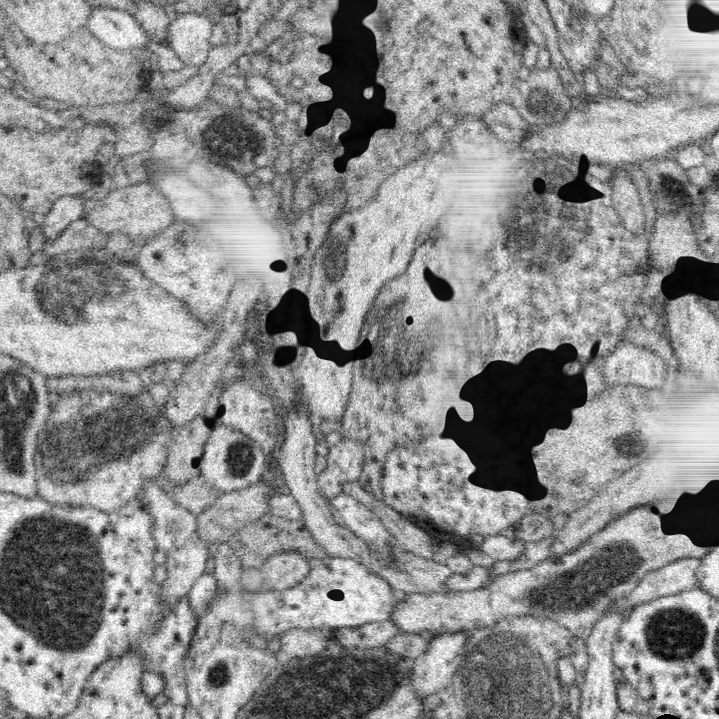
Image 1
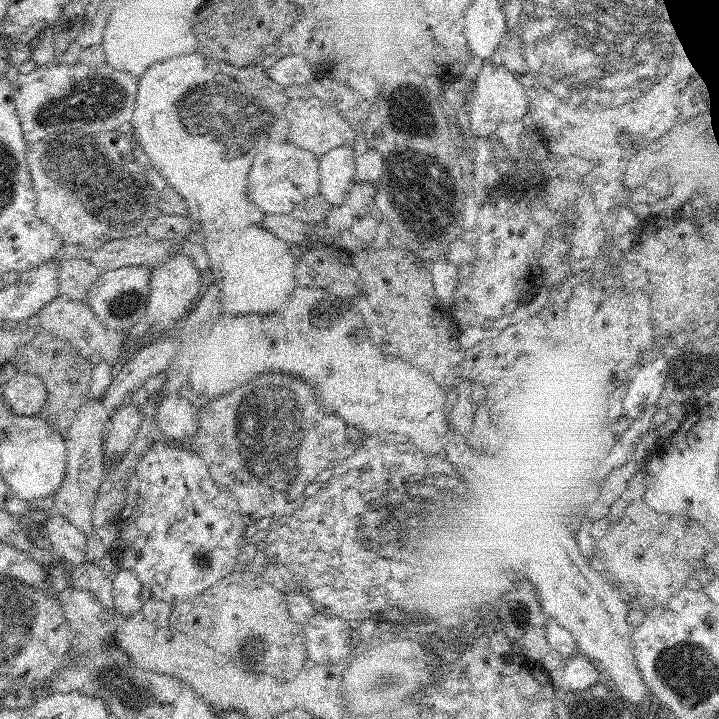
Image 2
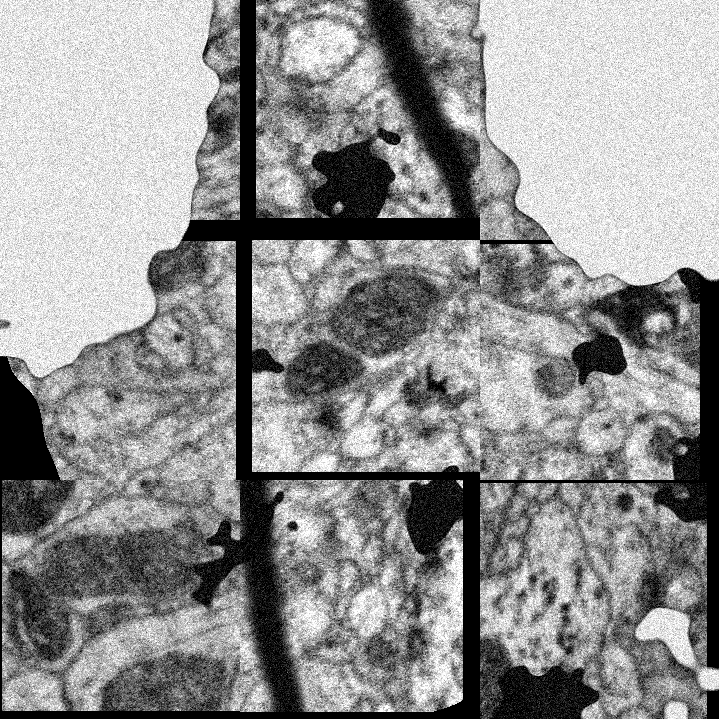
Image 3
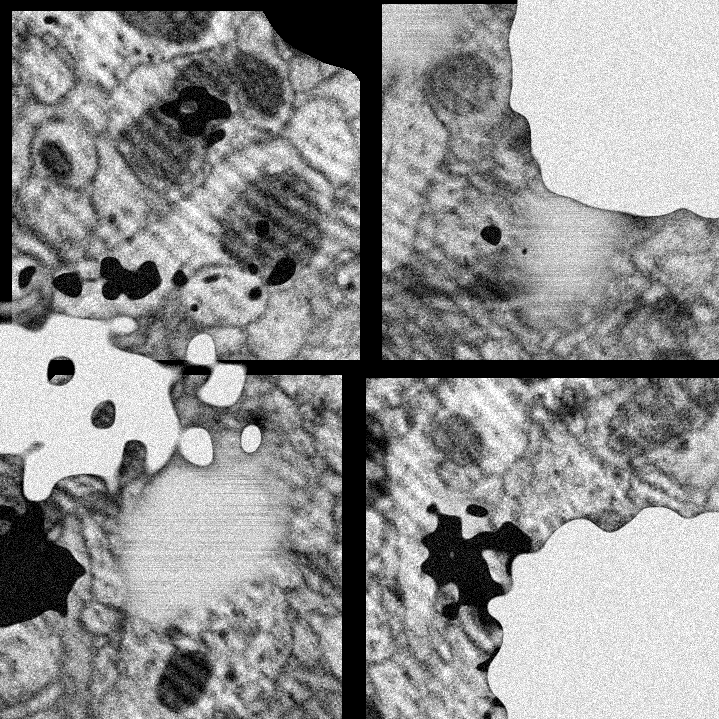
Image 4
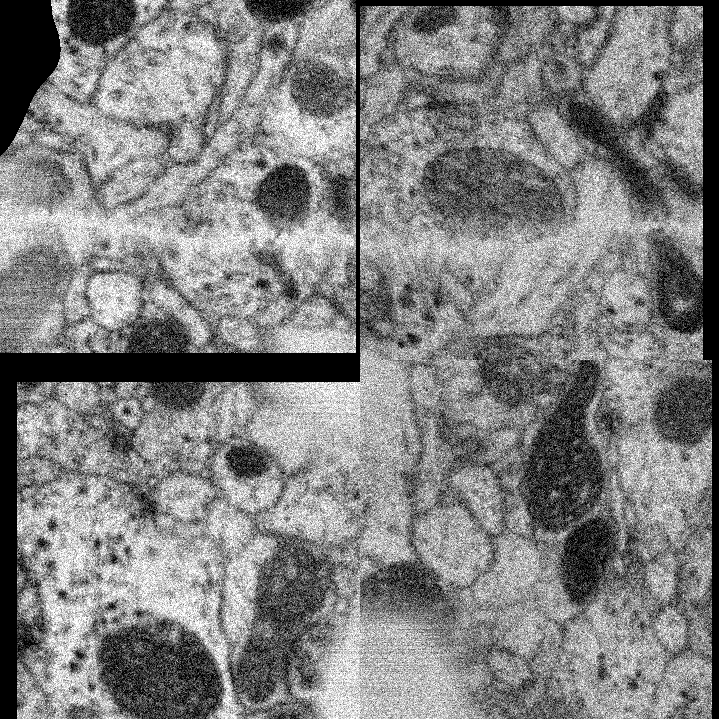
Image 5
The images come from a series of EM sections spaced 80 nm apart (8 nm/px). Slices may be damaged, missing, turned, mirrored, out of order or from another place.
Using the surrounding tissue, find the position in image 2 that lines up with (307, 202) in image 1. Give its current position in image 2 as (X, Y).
(377, 275)

